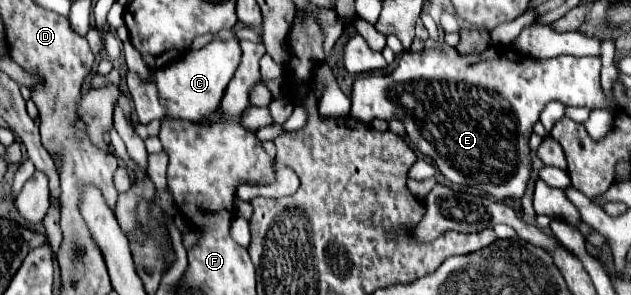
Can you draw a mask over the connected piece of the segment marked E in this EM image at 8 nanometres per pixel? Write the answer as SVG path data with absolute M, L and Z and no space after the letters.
M444 46L444 50L424 50L424 52L406 52L402 58L400 58L400 64L388 72L388 74L370 74L370 76L360 76L354 80L352 84L352 108L350 108L350 116L360 120L360 122L366 122L370 124L374 118L386 118L386 120L396 120L400 118L412 144L426 156L430 156L438 170L452 182L452 184L462 184L462 186L474 186L474 188L480 188L484 190L486 194L502 200L502 198L522 198L524 192L526 192L526 186L528 186L528 180L530 180L530 174L532 174L532 158L530 158L530 134L532 134L532 126L534 122L538 120L540 112L544 110L546 102L562 102L566 106L586 106L590 110L608 110L614 114L614 106L608 102L608 96L600 84L600 60L598 58L576 58L576 56L556 56L556 58L550 58L550 60L540 60L540 58L530 58L530 56L524 56L522 52L510 48L510 46L490 46L486 52L482 54L468 54L468 56L462 56L458 54L454 48L450 46Z

